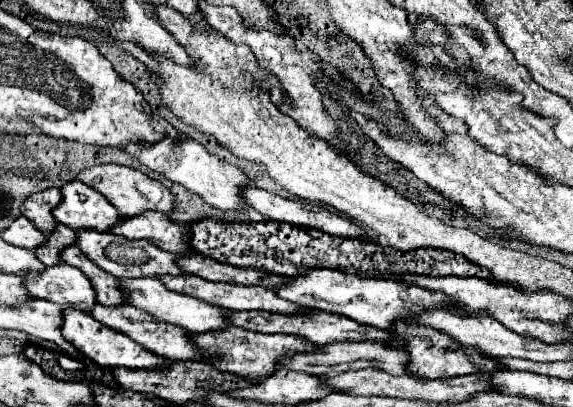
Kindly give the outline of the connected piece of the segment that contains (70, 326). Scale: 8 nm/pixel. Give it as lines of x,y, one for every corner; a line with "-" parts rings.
68,306
62,314
62,336
86,358
94,360
100,366
126,366
126,368
162,368
168,360
162,356
154,356
150,350
142,348
138,342
130,340
118,330
108,328
106,324
94,320
90,314
80,312
74,306

